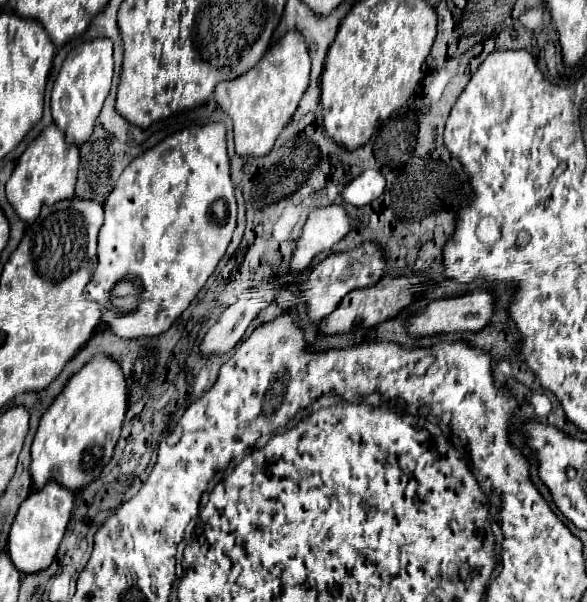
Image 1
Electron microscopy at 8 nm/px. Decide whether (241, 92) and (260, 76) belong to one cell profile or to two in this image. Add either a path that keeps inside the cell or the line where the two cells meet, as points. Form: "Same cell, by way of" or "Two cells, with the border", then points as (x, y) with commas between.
Same cell, by way of (247, 97)

